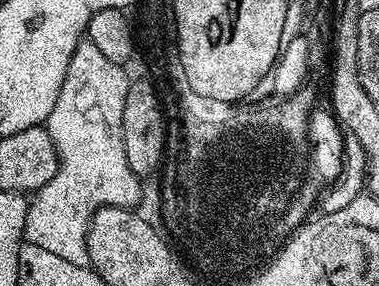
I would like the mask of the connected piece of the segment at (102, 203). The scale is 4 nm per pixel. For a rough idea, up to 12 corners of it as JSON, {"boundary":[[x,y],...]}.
{"boundary":[[74,50],[46,121],[60,165],[25,241],[82,268],[100,208],[135,209],[124,71]]}

